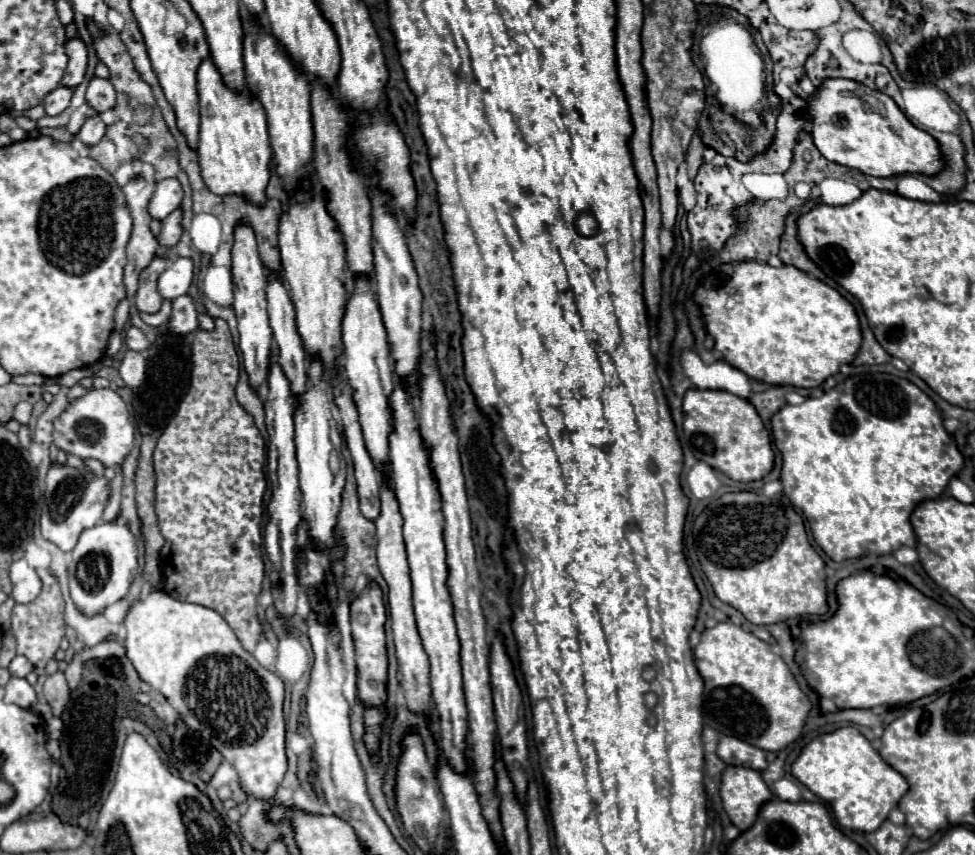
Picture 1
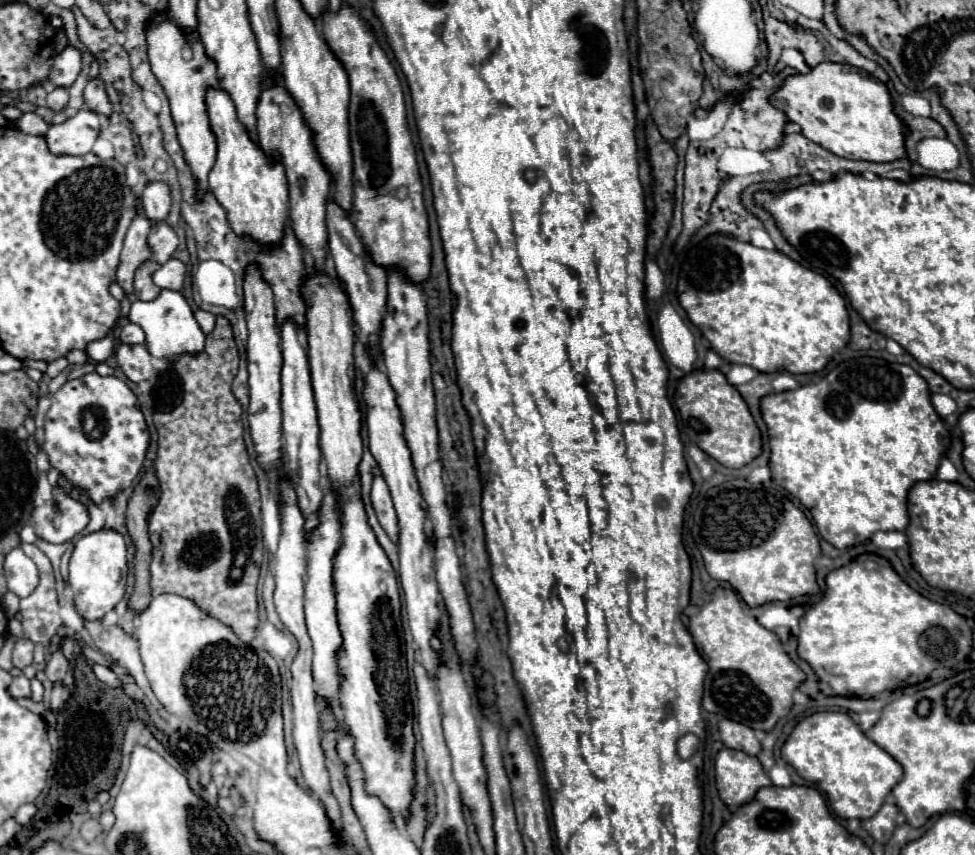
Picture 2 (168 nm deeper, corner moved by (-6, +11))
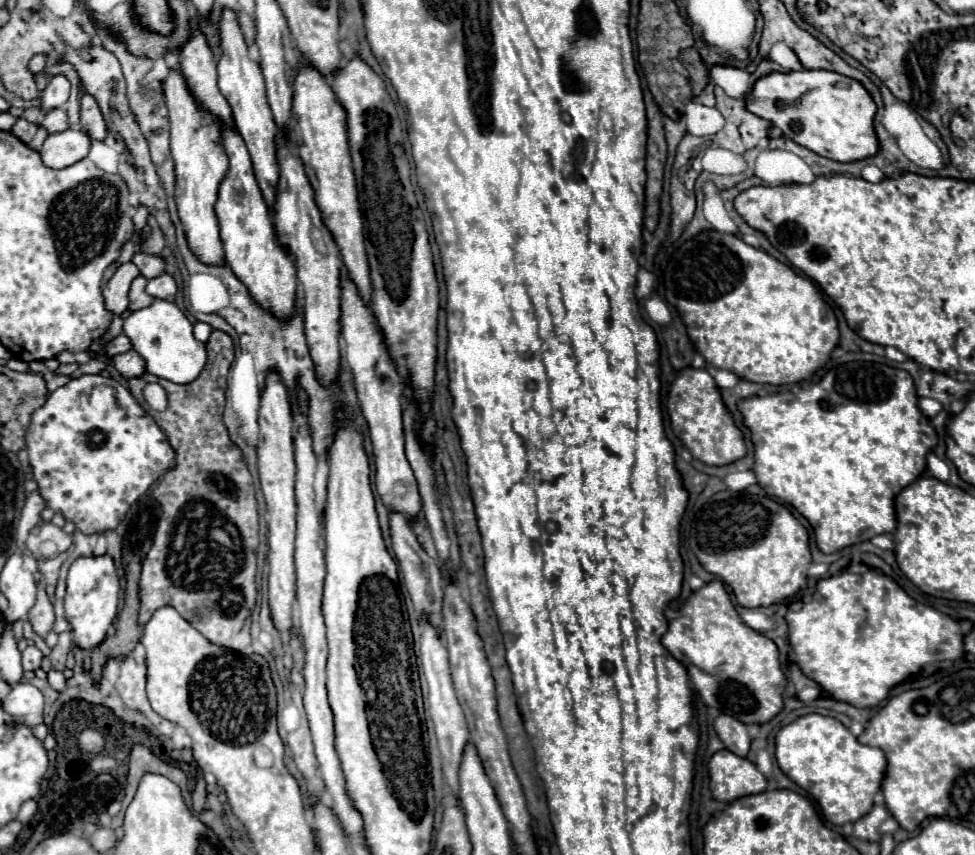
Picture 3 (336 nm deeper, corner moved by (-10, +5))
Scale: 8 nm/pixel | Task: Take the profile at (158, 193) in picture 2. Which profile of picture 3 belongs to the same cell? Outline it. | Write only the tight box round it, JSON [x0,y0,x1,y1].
[132,206,148,232]

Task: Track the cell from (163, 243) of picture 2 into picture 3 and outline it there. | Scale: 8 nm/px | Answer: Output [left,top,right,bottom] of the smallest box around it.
[132,252,164,280]

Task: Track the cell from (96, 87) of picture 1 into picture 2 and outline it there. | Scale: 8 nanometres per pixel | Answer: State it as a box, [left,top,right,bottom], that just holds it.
[84,78,112,116]

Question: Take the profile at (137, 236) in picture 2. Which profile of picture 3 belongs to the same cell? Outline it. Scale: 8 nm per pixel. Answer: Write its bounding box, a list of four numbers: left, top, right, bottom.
[102,262,140,314]

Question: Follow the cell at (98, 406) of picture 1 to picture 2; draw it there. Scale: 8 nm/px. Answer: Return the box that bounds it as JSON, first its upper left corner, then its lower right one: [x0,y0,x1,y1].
[44,372,150,502]

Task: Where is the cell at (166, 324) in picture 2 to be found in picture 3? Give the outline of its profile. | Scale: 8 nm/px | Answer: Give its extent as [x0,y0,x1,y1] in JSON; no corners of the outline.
[122,298,206,384]

